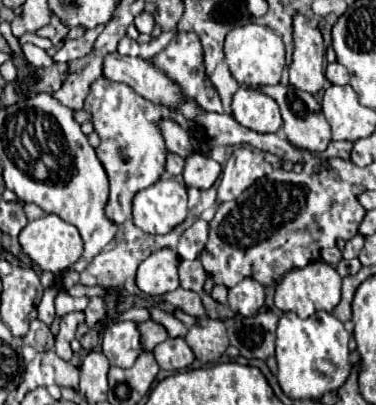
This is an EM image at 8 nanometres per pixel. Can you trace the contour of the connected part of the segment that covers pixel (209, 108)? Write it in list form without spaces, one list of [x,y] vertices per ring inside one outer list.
[[[177,33],[171,43],[157,53],[155,57],[147,59],[153,67],[157,67],[169,81],[173,81],[175,85],[181,87],[183,97],[185,99],[193,99],[203,111],[207,113],[223,113],[223,105],[219,99],[217,89],[213,87],[207,71],[205,71],[205,63],[203,63],[203,45],[201,39],[195,33]]]

